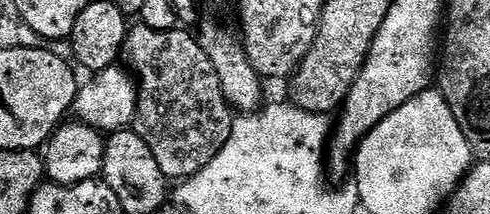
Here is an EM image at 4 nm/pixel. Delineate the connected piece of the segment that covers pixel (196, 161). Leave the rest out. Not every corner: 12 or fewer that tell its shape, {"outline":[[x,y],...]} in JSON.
{"outline":[[181,28],[127,30],[134,127],[167,180],[203,170],[234,122]]}

